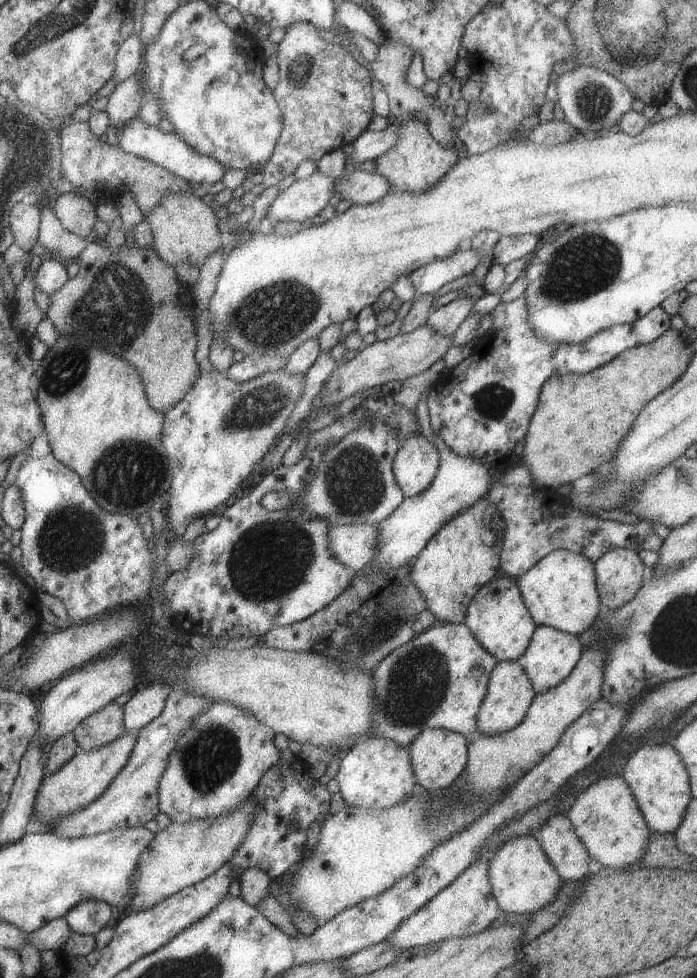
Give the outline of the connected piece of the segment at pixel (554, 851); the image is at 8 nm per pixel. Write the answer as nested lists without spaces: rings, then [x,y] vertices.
[[[563,813],[551,815],[538,828],[537,840],[545,856],[549,859],[549,862],[553,865],[553,868],[564,882],[575,883],[579,880],[583,880],[589,875],[587,873],[587,866],[589,866],[589,861],[592,858],[589,856],[587,850],[585,850],[581,839],[576,835],[575,829],[569,818],[567,818],[567,815]]]

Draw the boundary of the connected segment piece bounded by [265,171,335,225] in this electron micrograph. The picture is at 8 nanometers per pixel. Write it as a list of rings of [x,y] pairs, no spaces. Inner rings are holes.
[[[313,172],[308,178],[295,179],[271,202],[265,217],[271,224],[284,221],[301,224],[319,214],[333,196],[333,178]]]

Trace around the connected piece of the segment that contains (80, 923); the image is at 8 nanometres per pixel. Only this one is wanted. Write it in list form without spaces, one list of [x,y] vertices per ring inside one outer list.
[[[85,899],[68,908],[63,917],[71,931],[94,936],[108,923],[111,910],[106,902]]]

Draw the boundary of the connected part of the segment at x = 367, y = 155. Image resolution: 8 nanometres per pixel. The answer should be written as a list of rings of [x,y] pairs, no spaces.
[[[397,123],[388,124],[379,131],[363,130],[358,139],[350,143],[352,151],[345,156],[345,160],[352,160],[357,166],[366,160],[377,159],[377,156],[395,144],[395,140],[397,140]]]

